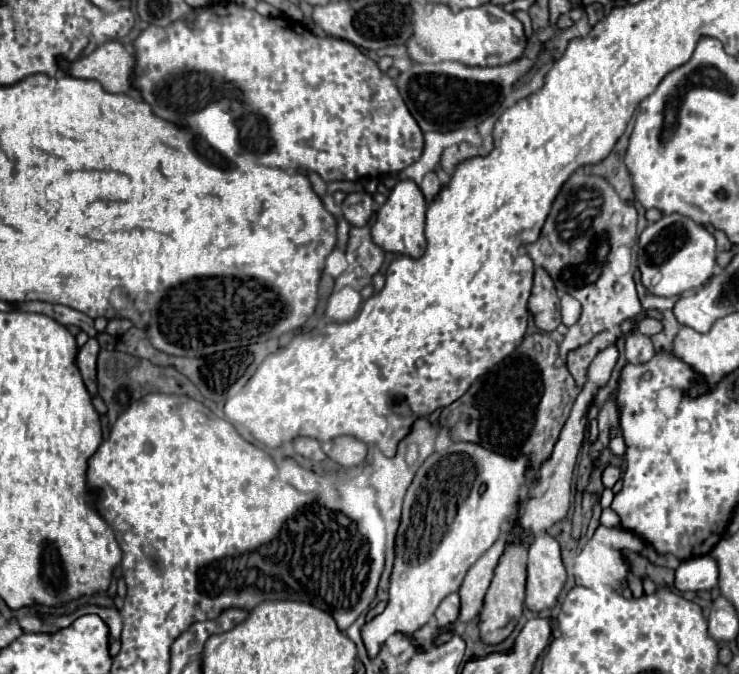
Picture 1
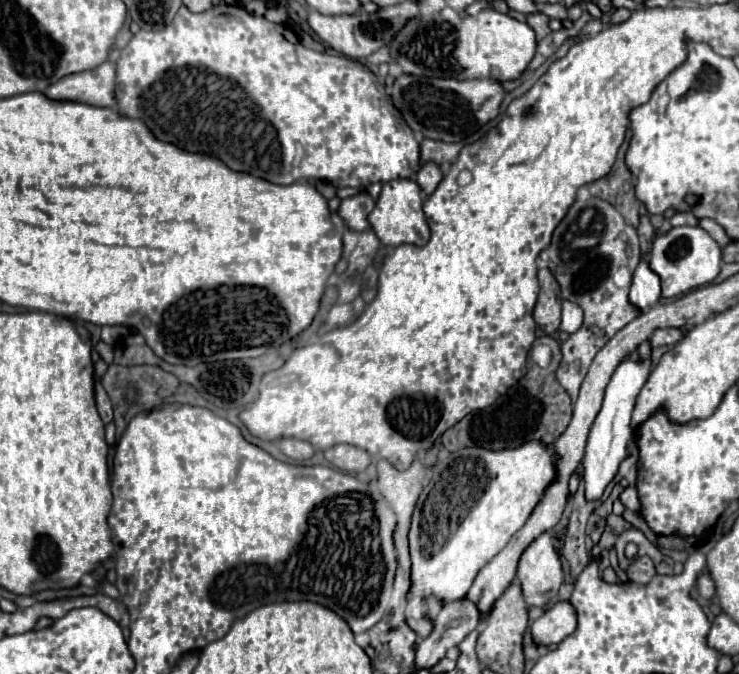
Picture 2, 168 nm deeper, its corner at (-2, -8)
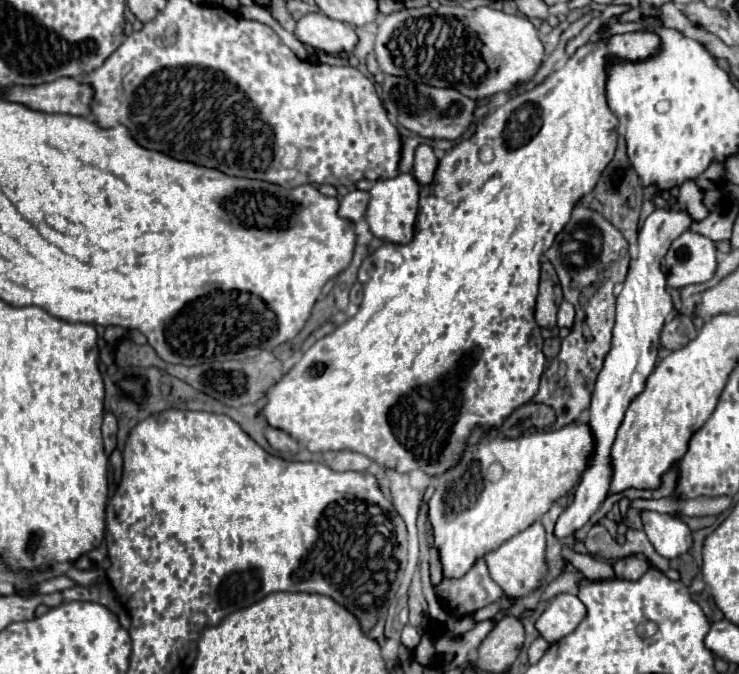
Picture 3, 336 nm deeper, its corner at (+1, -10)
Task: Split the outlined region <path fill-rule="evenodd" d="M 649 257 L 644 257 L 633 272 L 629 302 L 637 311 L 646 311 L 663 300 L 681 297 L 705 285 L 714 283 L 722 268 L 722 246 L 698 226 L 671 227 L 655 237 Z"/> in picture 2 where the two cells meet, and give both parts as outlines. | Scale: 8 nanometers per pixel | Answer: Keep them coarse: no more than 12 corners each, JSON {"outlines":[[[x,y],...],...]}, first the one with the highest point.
{"outlines":[[[698,226],[655,237],[648,264],[672,300],[714,283],[722,246]],[[646,257],[628,297],[637,311],[663,302],[660,278]]]}

